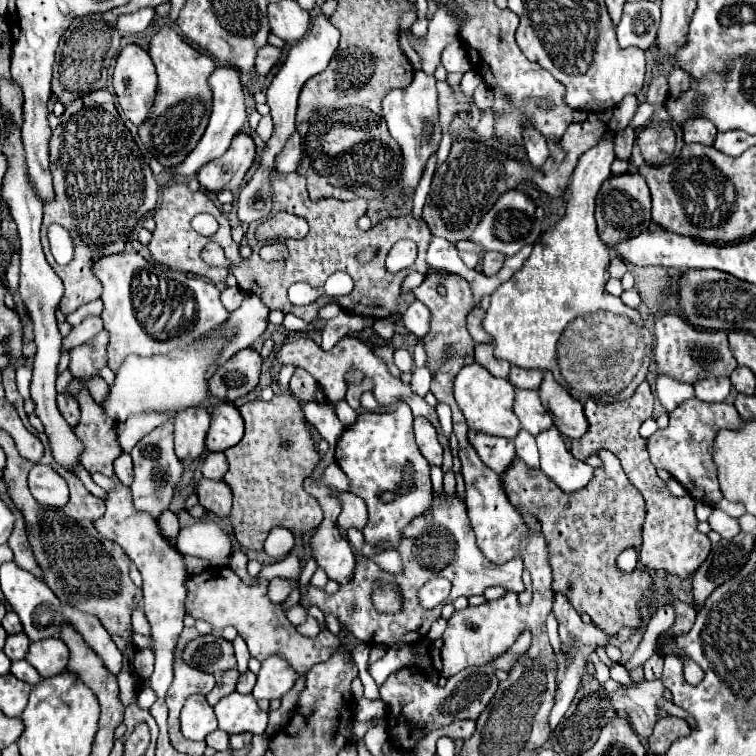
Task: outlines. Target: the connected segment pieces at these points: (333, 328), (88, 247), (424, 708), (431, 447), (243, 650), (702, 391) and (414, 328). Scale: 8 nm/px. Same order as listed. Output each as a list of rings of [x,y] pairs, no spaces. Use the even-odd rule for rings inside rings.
[[[341,310],[335,318],[331,318],[331,320],[325,322],[321,346],[325,350],[331,350],[337,344],[337,340],[341,340],[343,336],[361,332],[363,328],[365,328],[365,324],[363,324],[361,316],[357,316],[353,312],[347,312],[347,310]]]
[[[107,88],[91,92],[65,108],[61,124],[53,130],[49,148],[55,200],[43,210],[41,244],[47,262],[65,286],[59,310],[63,314],[71,314],[79,306],[101,296],[103,286],[93,274],[93,258],[123,252],[137,220],[147,212],[153,212],[155,200],[159,198],[159,186],[137,142],[123,124]],[[113,176],[125,176],[125,182],[117,184],[117,208],[109,204],[109,200],[113,200]],[[51,224],[63,226],[73,238],[75,256],[67,266],[59,266],[51,254],[47,240],[47,228]]]
[[[523,630],[505,654],[493,658],[485,666],[469,666],[469,668],[461,670],[459,674],[451,676],[443,688],[437,684],[431,684],[425,678],[425,674],[415,668],[401,668],[401,670],[393,672],[385,680],[385,684],[379,688],[381,700],[385,704],[389,704],[389,734],[393,738],[393,742],[399,744],[401,750],[411,750],[415,744],[413,732],[427,734],[433,728],[445,726],[453,720],[465,720],[465,718],[477,720],[479,714],[485,710],[485,706],[491,702],[491,698],[495,696],[495,692],[499,688],[499,680],[495,676],[495,670],[511,672],[515,662],[527,652],[529,646],[531,646],[531,632]]]
[[[415,418],[413,426],[415,426],[415,440],[417,440],[417,446],[419,446],[421,454],[431,464],[441,466],[443,464],[443,446],[439,444],[437,428],[425,418]]]
[[[237,636],[233,640],[233,646],[235,646],[235,656],[237,656],[237,670],[239,672],[245,672],[247,670],[247,662],[251,658],[251,654],[247,650],[247,644],[245,644],[245,640],[241,636]]]
[[[703,378],[695,384],[695,396],[703,402],[723,402],[731,390],[729,378]]]
[[[419,300],[411,302],[409,308],[403,312],[403,324],[417,338],[425,336],[425,330],[429,330],[429,308]]]

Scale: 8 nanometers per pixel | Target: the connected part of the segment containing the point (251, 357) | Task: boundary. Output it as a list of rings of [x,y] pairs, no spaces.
[[[247,348],[233,354],[221,370],[209,380],[209,390],[215,398],[233,402],[247,392],[251,392],[259,384],[261,372],[261,356],[259,352]]]

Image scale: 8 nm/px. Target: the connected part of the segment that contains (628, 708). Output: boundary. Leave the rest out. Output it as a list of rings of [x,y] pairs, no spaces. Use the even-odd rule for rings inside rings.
[[[643,680],[633,688],[623,686],[623,692],[609,694],[613,708],[625,712],[631,718],[631,726],[643,740],[647,740],[653,733],[657,718],[659,718],[657,700],[661,696],[663,696],[661,680]]]

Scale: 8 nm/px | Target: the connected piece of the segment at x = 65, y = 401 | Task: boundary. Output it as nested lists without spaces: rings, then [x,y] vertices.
[[[57,394],[57,406],[69,426],[75,426],[79,420],[79,402],[71,394]]]

